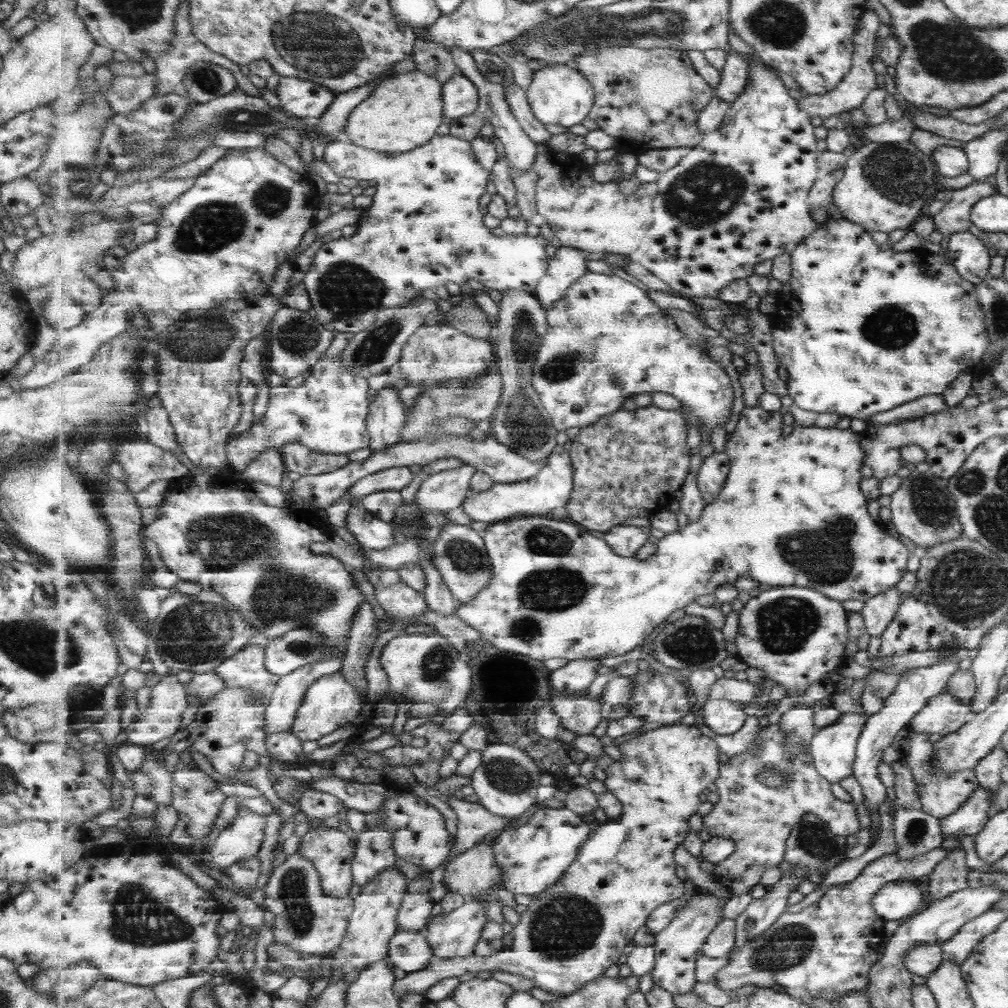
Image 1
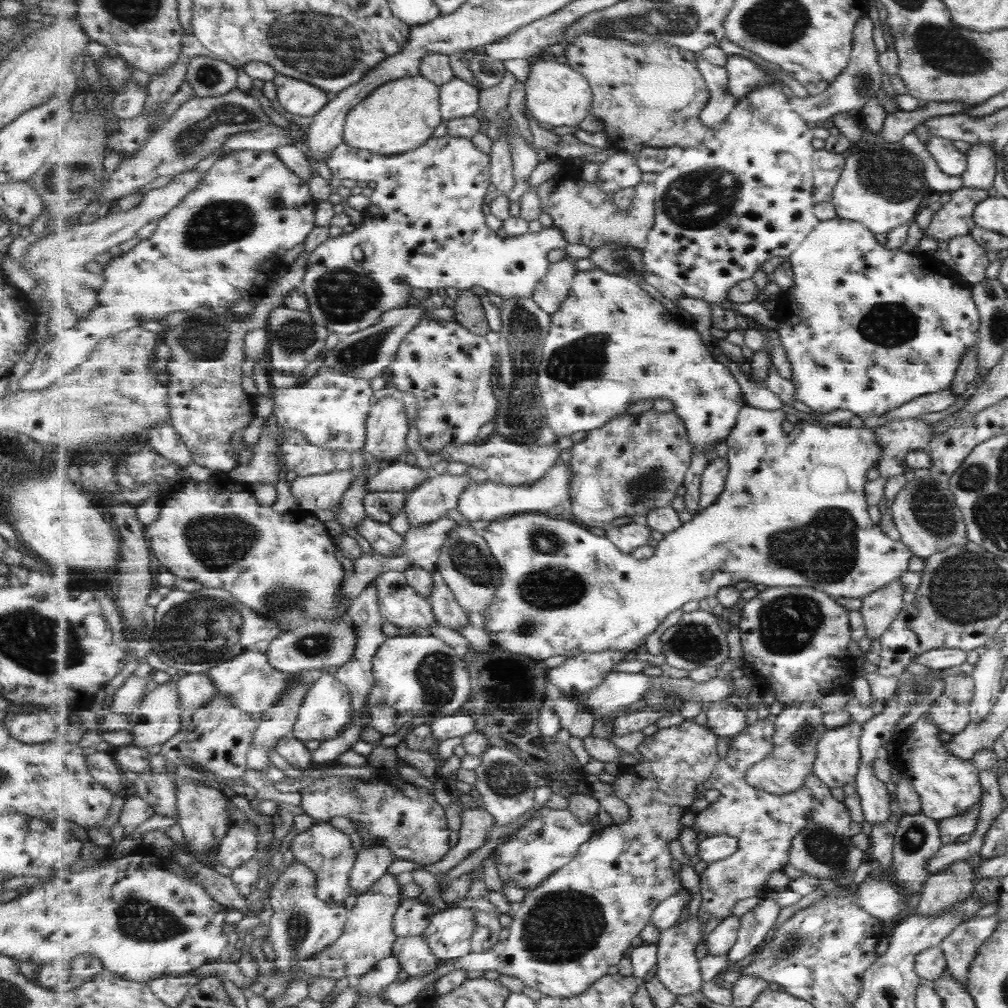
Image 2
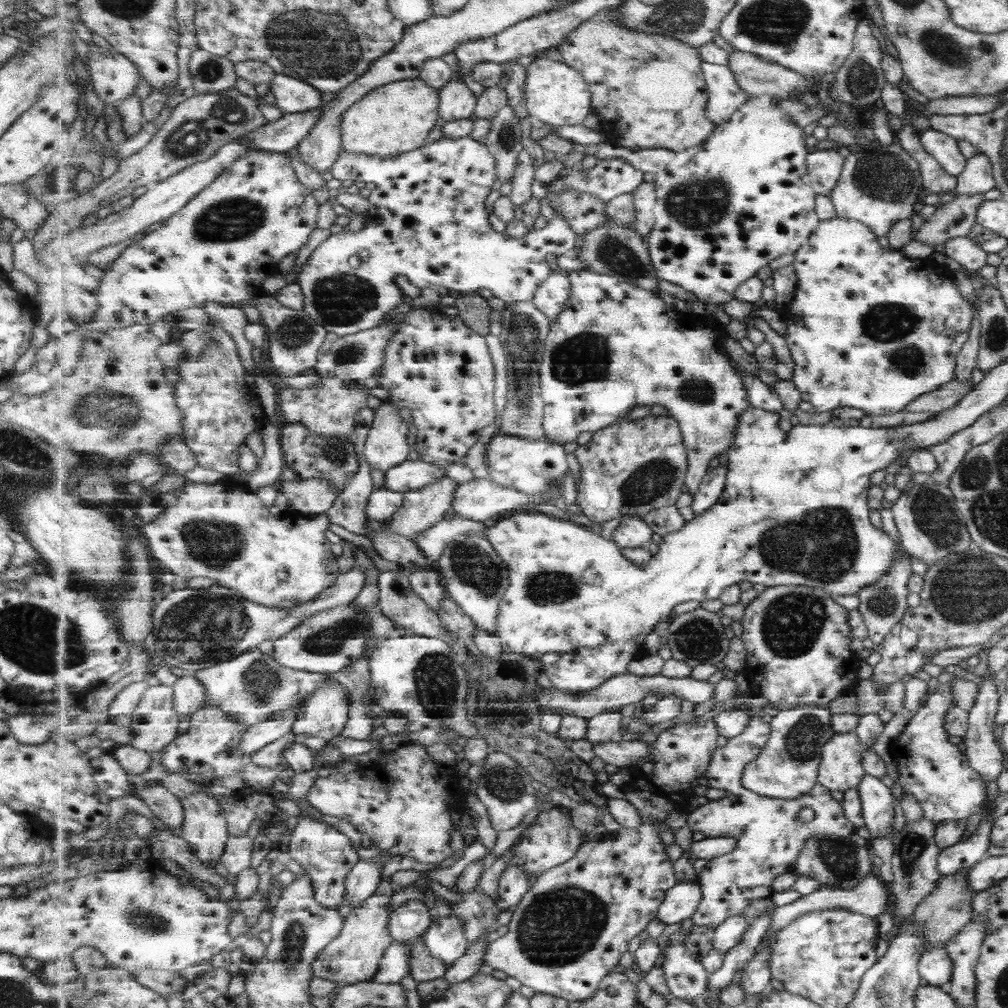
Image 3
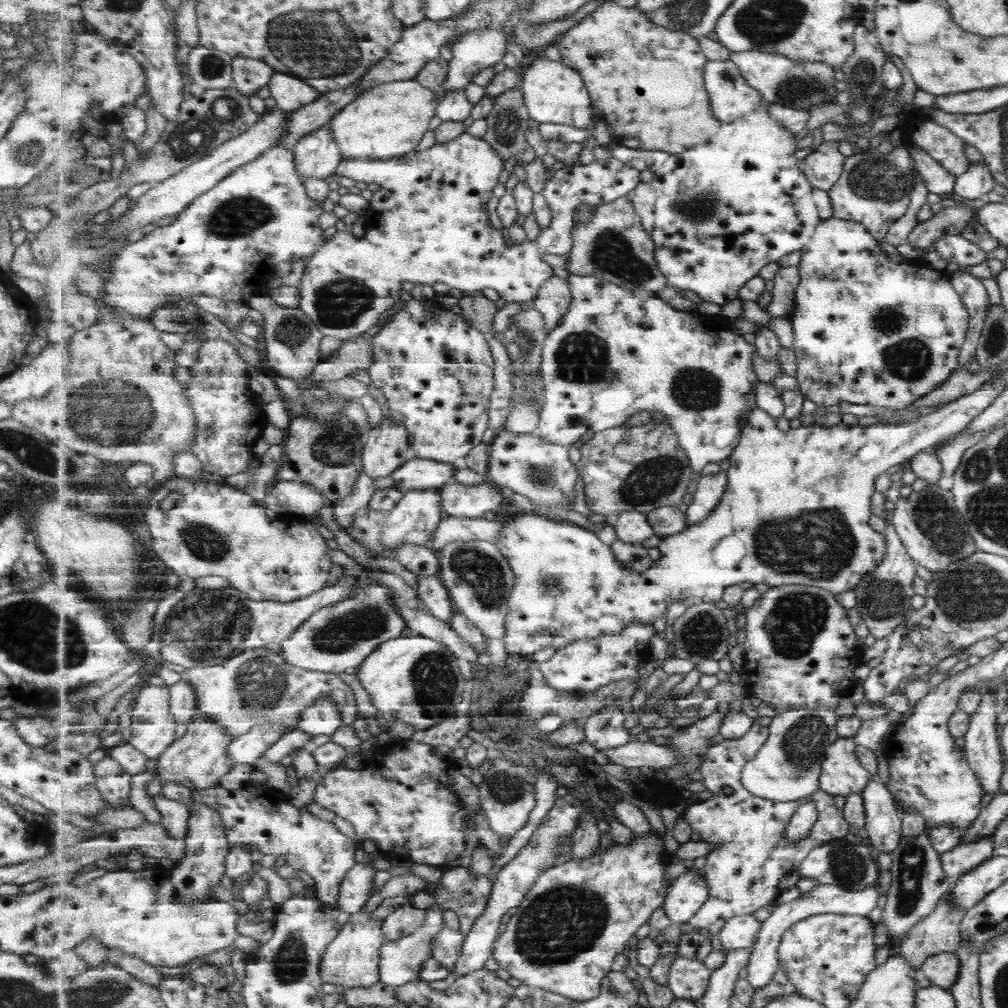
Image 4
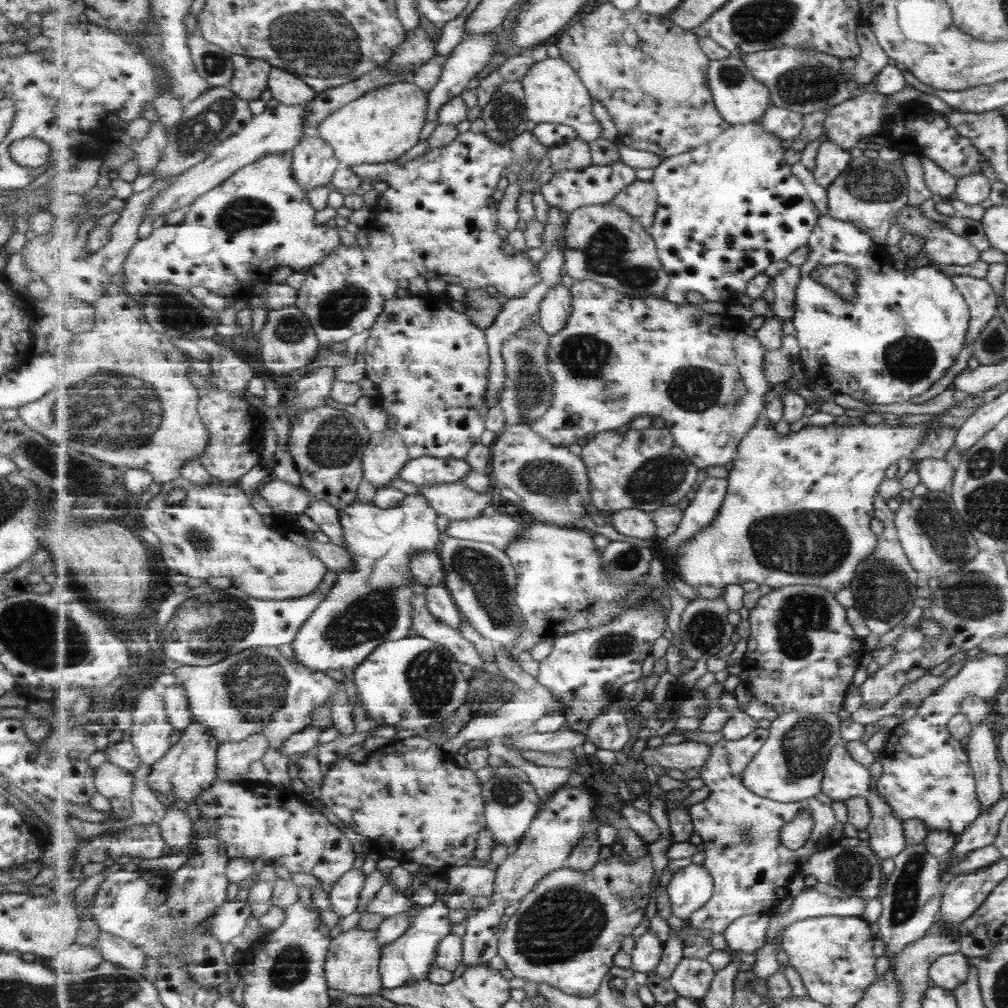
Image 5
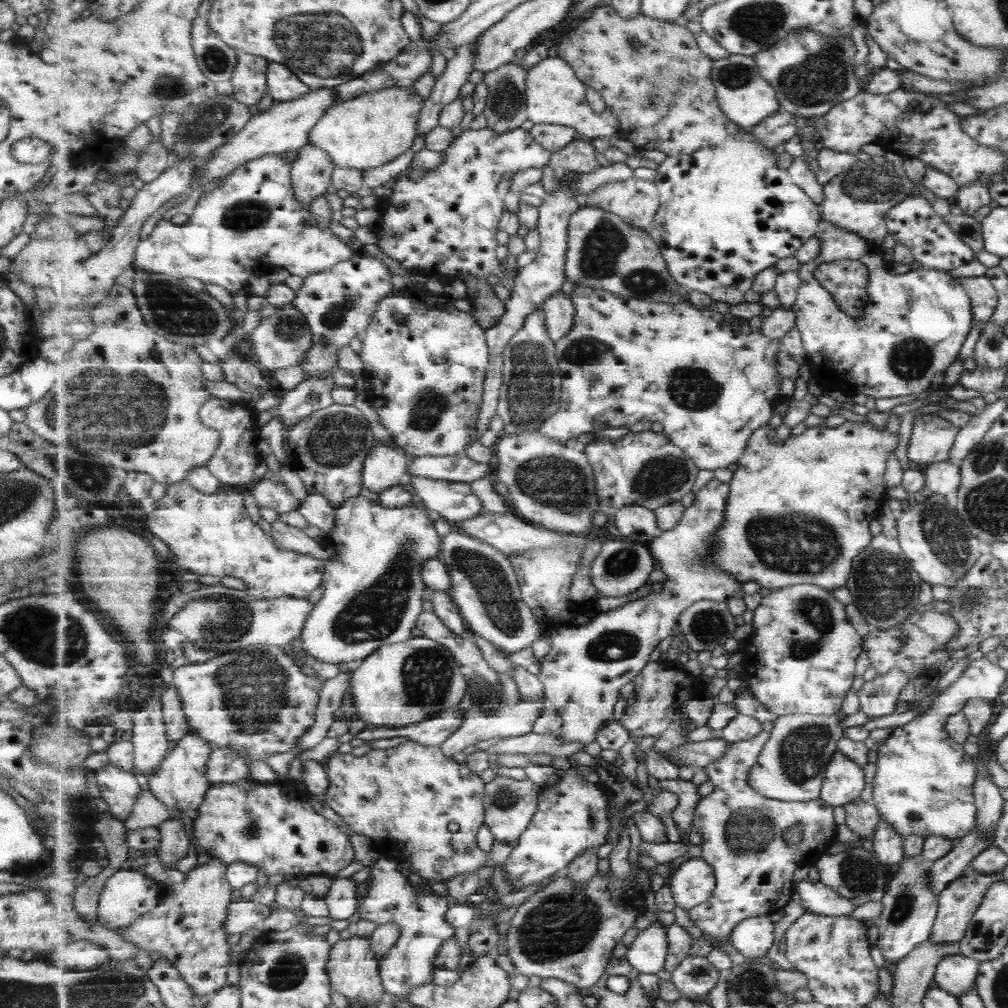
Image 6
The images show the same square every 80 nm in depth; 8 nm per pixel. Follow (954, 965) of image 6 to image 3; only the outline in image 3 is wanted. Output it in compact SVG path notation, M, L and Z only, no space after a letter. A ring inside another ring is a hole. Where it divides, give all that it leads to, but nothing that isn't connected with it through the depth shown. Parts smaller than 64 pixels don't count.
M944 948L925 949L919 955L916 969L927 985L938 987L948 982L951 976L951 959Z

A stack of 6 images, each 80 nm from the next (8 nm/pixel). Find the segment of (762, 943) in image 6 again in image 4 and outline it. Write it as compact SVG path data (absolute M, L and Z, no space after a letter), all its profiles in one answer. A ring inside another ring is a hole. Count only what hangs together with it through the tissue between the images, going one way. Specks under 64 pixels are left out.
M753 914L732 918L727 921L721 932L718 932L720 944L725 951L754 948L761 927L762 922L757 920Z

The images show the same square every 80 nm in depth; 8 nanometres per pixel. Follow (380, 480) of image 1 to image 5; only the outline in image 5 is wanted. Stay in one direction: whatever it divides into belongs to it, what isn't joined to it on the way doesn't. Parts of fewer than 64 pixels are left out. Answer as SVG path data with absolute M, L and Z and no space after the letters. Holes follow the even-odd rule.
M414 457L407 461L400 478L421 488L461 481L471 471L475 470L465 459Z

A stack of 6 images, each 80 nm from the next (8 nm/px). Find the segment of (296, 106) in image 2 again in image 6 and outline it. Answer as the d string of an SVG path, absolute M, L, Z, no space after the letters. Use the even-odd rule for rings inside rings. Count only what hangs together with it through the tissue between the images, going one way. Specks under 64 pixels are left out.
M270 62L267 72L268 94L275 100L291 101L309 94L310 87L280 62Z

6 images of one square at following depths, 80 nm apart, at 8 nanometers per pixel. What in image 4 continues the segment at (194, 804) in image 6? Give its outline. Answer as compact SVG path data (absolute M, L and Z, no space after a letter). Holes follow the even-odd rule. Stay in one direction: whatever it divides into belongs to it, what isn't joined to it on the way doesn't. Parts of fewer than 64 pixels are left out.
M198 714L194 721L187 725L186 733L178 738L161 757L157 759L155 769L156 779L159 779L161 786L165 782L174 781L193 790L203 790L215 788L219 784L219 780L229 774L233 770L233 761L227 754L228 746L231 744L232 736L227 732L227 729L219 723L214 723L212 718L206 717L205 714Z

